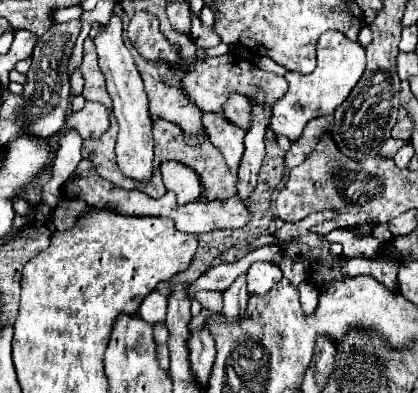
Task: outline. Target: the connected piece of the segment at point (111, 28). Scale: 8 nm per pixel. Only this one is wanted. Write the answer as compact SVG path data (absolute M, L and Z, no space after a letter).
M111 17L107 23L107 29L95 37L95 47L99 55L99 69L105 75L107 91L113 99L113 115L119 123L119 135L117 135L117 165L119 169L139 183L149 183L153 175L153 139L151 139L151 115L149 115L149 103L147 93L143 87L143 79L135 67L131 51L123 43L123 25L119 17Z

